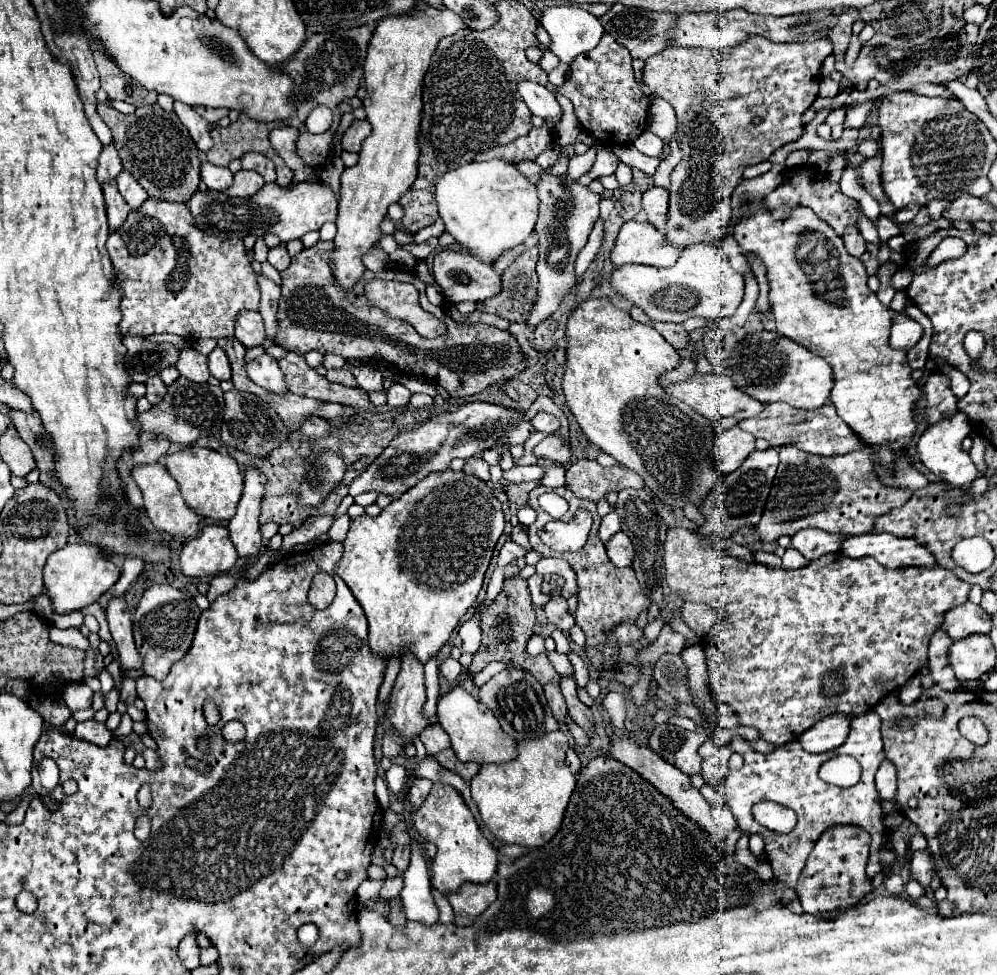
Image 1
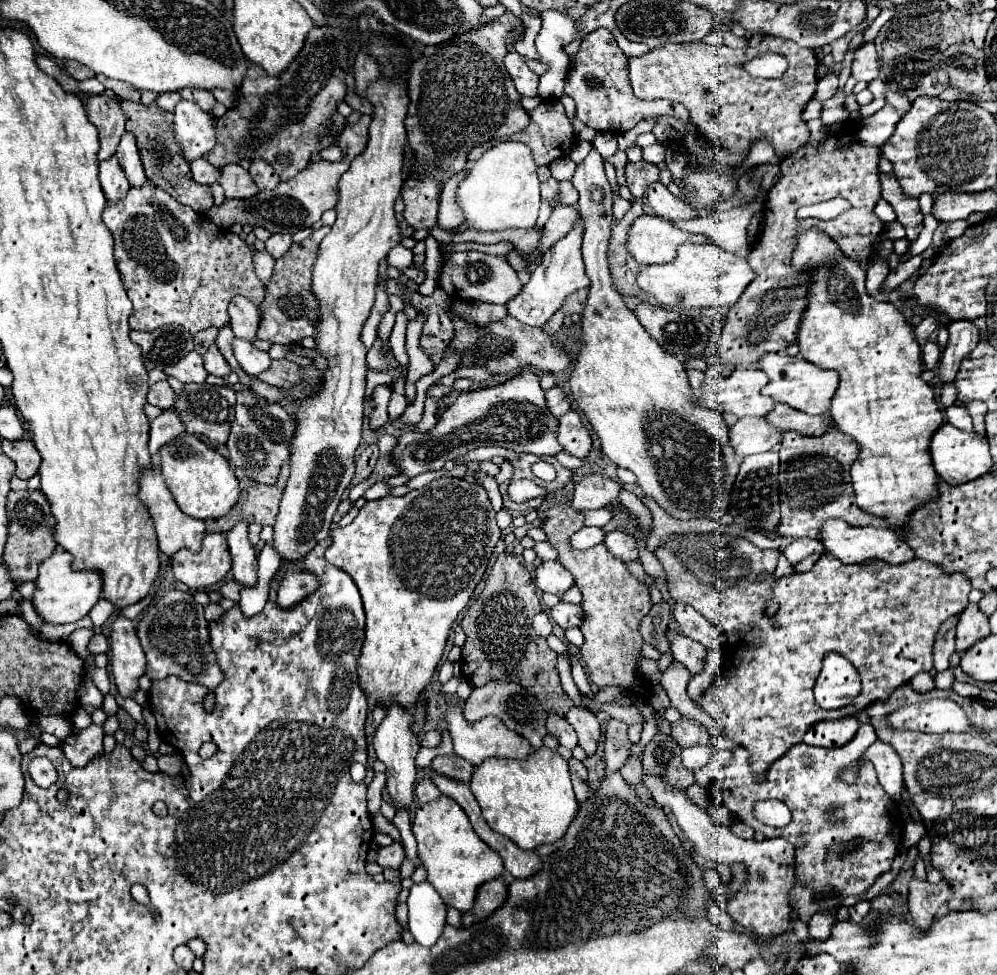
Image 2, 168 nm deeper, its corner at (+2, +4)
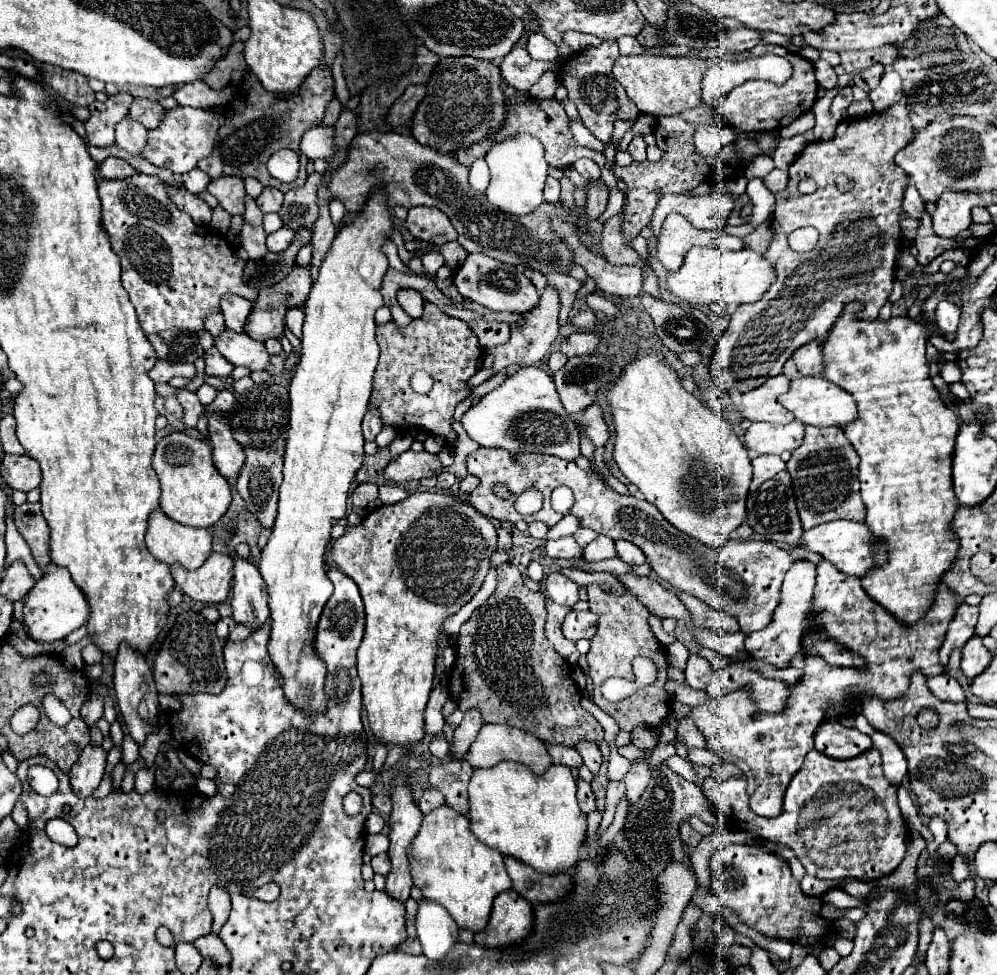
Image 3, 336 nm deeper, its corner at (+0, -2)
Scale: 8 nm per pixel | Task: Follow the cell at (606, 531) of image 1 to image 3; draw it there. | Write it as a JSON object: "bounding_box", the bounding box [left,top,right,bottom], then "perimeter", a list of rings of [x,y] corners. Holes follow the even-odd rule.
{"bounding_box":[545,535,583,559],"perimeter":[[[567,535],[567,537],[547,541],[545,555],[553,557],[553,559],[573,559],[573,557],[583,555],[583,547],[575,541],[573,535]]]}

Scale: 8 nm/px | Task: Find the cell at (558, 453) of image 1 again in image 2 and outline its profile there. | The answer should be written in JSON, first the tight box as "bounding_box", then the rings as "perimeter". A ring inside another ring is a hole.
{"bounding_box":[557,411,591,457],"perimeter":[[[567,411],[561,419],[559,419],[559,433],[557,433],[559,443],[563,445],[563,449],[575,457],[587,457],[589,449],[591,449],[591,433],[589,429],[583,425],[581,417],[577,411]]]}

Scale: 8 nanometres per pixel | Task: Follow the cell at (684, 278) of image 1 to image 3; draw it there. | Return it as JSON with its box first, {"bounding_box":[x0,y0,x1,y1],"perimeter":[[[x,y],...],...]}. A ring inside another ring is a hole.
{"bounding_box":[667,247,775,307],"perimeter":[[[693,247],[687,251],[681,269],[667,275],[667,289],[689,305],[725,303],[729,307],[735,307],[741,303],[757,301],[757,297],[771,287],[771,281],[775,281],[775,271],[755,251]]]}

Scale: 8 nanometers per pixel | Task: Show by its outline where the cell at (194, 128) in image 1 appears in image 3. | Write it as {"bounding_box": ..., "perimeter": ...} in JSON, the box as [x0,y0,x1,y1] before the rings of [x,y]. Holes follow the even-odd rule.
{"bounding_box":[143,107,219,175],"perimeter":[[[175,107],[165,113],[161,125],[149,131],[147,147],[143,157],[157,167],[165,167],[177,175],[183,175],[197,167],[197,163],[213,153],[215,137],[219,131],[219,117],[213,111],[193,109],[193,107]]]}

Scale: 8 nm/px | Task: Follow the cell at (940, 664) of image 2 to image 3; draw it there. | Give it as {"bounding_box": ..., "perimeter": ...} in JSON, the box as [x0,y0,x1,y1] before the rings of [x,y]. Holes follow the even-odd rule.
{"bounding_box":[939,605,977,667],"perimeter":[[[959,605],[951,625],[949,625],[949,631],[945,635],[945,641],[943,641],[943,647],[939,651],[939,657],[941,657],[941,665],[947,667],[947,659],[951,655],[953,649],[959,649],[965,645],[967,637],[973,635],[975,626],[977,623],[977,607],[971,607],[971,605]]]}

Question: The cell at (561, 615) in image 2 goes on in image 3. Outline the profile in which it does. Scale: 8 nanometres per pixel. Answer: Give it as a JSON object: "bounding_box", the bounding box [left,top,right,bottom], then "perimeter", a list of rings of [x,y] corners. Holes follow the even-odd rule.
{"bounding_box":[561,611,597,641],"perimeter":[[[569,611],[561,631],[565,639],[577,641],[577,639],[591,639],[595,635],[595,625],[597,625],[597,615],[591,611]]]}

